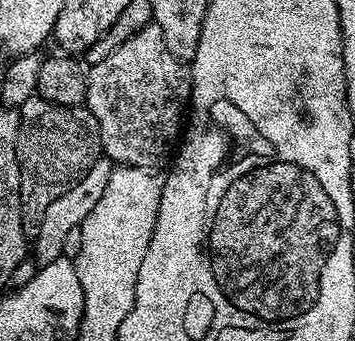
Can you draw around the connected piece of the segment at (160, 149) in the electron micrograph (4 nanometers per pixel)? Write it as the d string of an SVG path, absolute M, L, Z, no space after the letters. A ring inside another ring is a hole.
M154 21L141 28L141 32L137 32L129 40L125 40L125 44L115 47L115 51L105 56L101 64L87 70L85 105L97 120L103 154L115 166L158 171L158 166L172 157L173 147L180 137L181 127L185 122L185 111L190 101L191 76L188 67L180 59L175 58L173 52L169 52L169 48L165 48L161 28Z

